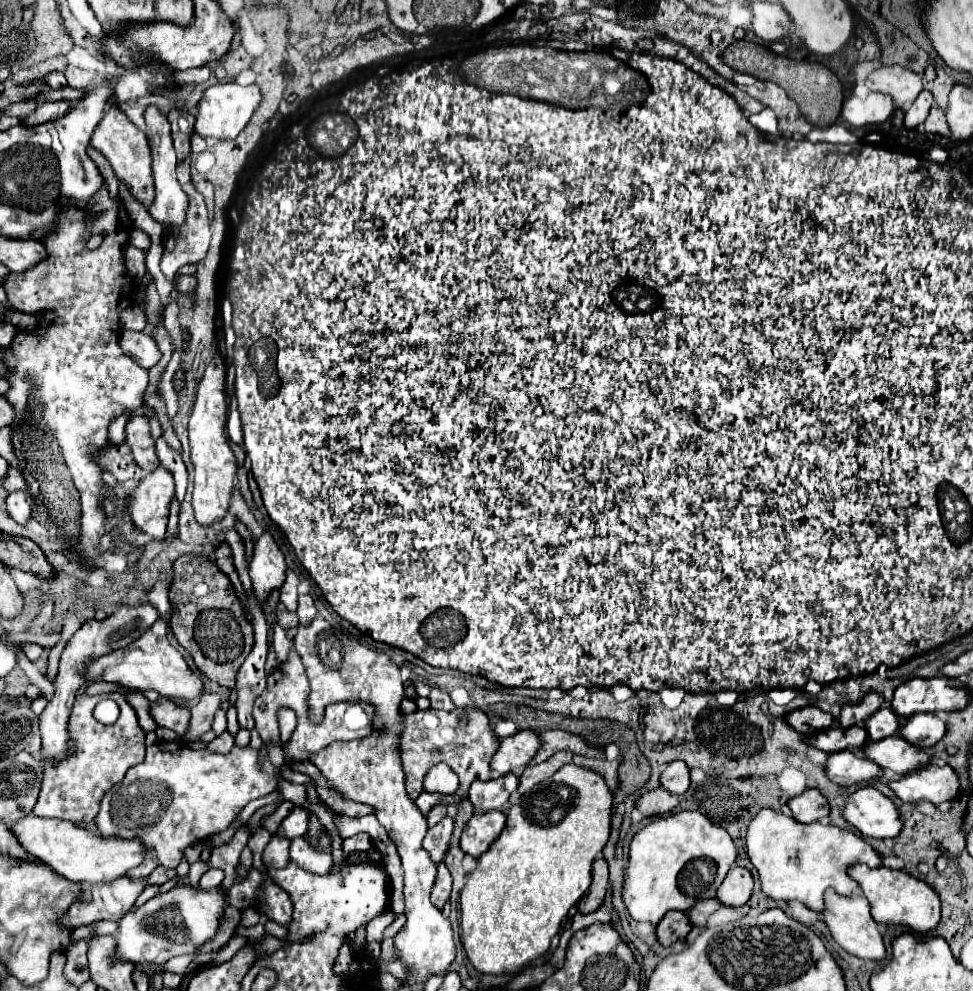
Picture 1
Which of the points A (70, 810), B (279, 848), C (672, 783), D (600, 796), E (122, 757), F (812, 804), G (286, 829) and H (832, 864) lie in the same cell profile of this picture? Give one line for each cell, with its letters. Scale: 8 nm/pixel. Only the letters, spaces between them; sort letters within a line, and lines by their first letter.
A E
B
C
D
F
G
H

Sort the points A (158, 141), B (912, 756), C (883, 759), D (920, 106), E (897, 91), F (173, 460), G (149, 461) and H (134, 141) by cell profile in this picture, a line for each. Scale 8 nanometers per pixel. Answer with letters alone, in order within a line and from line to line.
A
B C
D
E
F
G
H

